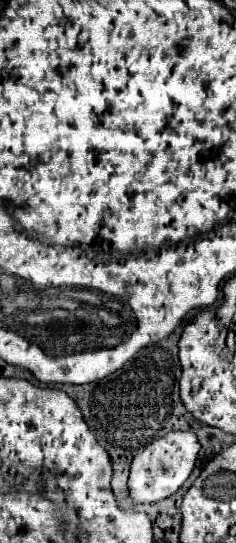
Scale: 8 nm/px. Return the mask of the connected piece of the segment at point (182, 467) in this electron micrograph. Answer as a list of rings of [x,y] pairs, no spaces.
[[[175,430],[145,446],[145,450],[137,454],[131,464],[131,474],[129,474],[131,498],[143,504],[143,502],[159,502],[175,494],[193,472],[193,466],[199,460],[199,452],[201,452],[199,438],[191,430]]]

